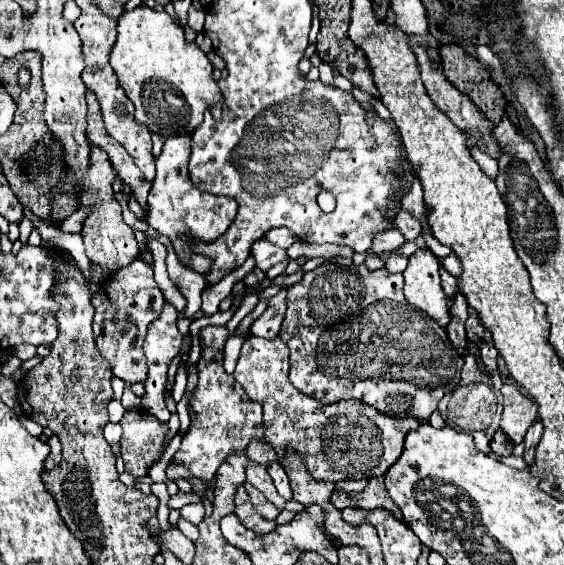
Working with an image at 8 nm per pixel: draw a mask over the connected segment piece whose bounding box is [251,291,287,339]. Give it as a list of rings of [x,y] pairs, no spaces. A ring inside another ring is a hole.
[[[281,291],[279,295],[271,297],[269,307],[265,309],[265,313],[259,319],[255,319],[255,323],[251,325],[251,333],[259,335],[259,337],[265,337],[265,339],[275,339],[281,331],[285,311],[287,311],[285,291]]]

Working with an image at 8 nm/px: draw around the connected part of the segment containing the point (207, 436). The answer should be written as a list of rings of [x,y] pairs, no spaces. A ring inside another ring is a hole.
[[[209,327],[209,329],[201,329],[199,335],[203,339],[205,349],[197,363],[199,381],[197,381],[197,387],[191,397],[191,409],[193,409],[195,417],[191,419],[191,425],[189,425],[187,435],[183,437],[181,449],[175,453],[171,463],[185,465],[195,477],[207,479],[217,473],[217,469],[229,455],[233,455],[237,451],[245,451],[245,447],[251,440],[262,438],[264,427],[261,425],[261,421],[263,421],[261,405],[251,401],[247,397],[247,393],[243,393],[243,387],[235,381],[235,377],[225,373],[225,369],[223,369],[221,347],[225,345],[225,341],[231,333],[225,327],[213,327],[213,329]],[[223,387],[227,387],[225,397],[223,397]]]

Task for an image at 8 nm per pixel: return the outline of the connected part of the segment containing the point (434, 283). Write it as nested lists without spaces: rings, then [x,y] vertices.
[[[429,247],[417,249],[409,257],[409,265],[403,271],[405,277],[405,299],[431,315],[439,325],[447,327],[447,295],[439,281],[439,263]]]

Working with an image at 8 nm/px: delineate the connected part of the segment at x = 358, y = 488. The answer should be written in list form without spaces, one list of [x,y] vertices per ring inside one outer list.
[[[349,479],[337,483],[337,486],[335,486],[334,490],[340,490],[347,494],[361,493],[365,485],[367,485],[367,481],[365,481],[365,479],[361,479],[361,480]]]

